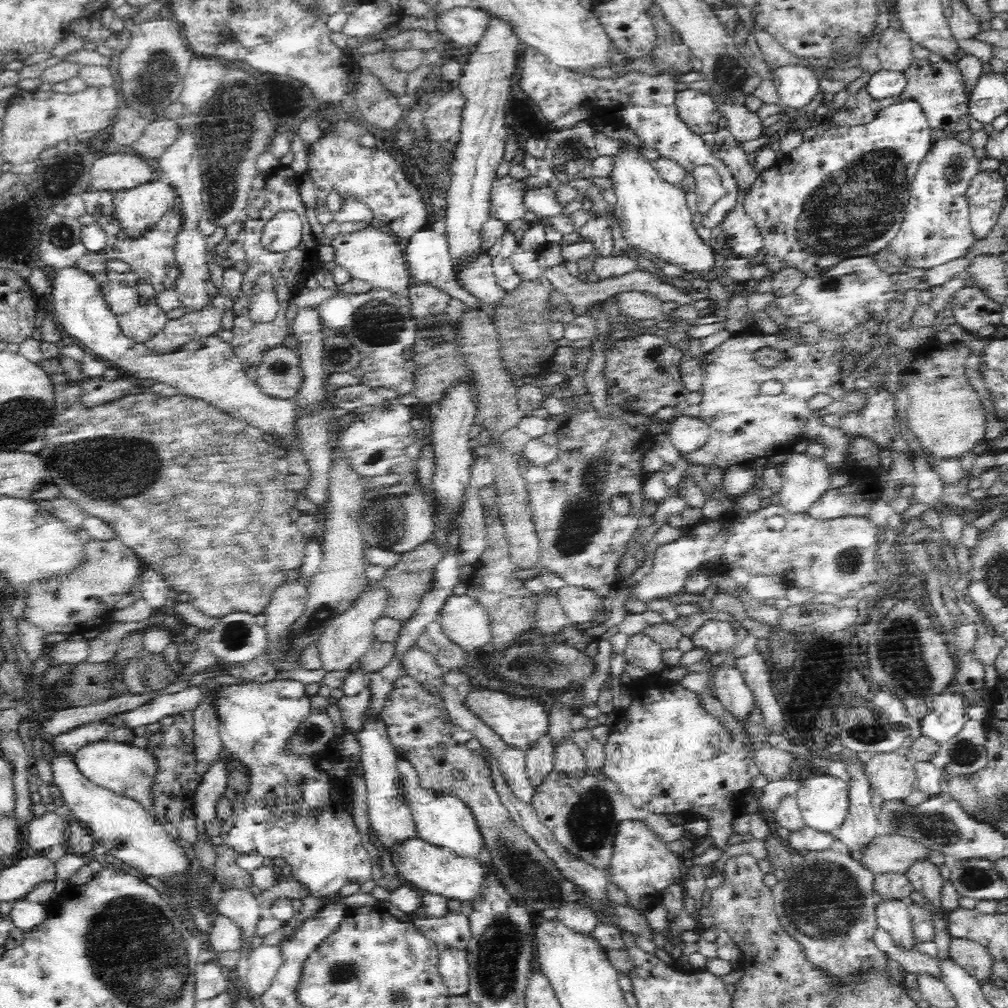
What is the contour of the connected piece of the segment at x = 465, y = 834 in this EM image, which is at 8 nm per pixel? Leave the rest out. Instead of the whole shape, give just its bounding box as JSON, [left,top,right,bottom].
[398,760,484,858]

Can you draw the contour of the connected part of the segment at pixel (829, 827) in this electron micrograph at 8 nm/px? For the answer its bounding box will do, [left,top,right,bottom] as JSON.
[796,773,849,835]

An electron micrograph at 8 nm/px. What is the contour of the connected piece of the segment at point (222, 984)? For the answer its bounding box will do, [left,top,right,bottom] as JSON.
[194,959,228,1001]

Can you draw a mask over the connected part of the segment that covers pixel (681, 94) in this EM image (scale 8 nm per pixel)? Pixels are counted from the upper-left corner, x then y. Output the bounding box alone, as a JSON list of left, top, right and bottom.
[675,89,721,135]

